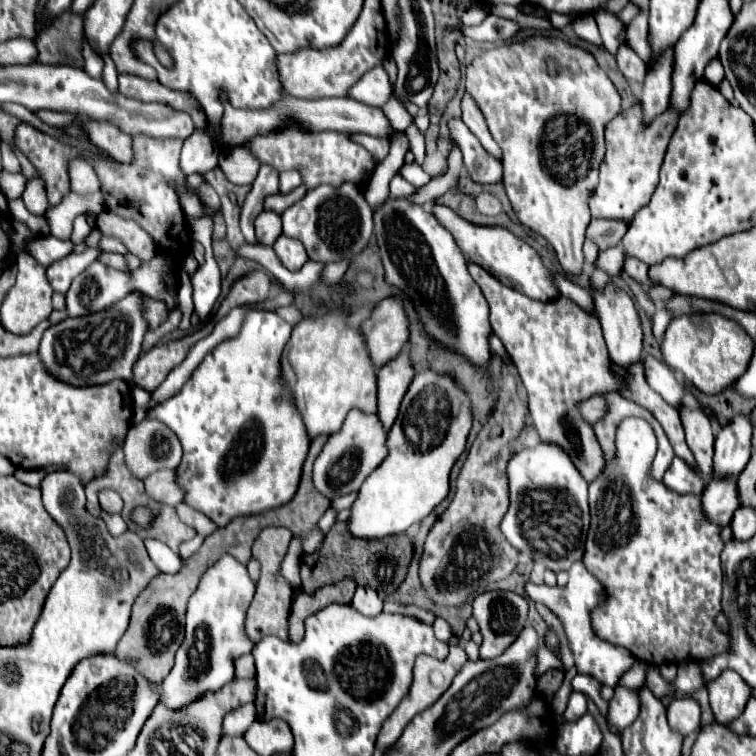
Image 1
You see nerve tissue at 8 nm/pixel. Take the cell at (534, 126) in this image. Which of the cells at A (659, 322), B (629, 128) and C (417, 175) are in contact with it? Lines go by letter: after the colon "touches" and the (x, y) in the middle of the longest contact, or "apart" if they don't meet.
A: apart
B: touches (600, 164)
C: apart

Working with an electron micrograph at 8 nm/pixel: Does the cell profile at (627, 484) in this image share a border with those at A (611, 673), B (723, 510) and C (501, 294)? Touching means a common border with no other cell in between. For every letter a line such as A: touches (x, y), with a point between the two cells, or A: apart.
A: touches (598, 605)
B: touches (706, 515)
C: touches (599, 472)

